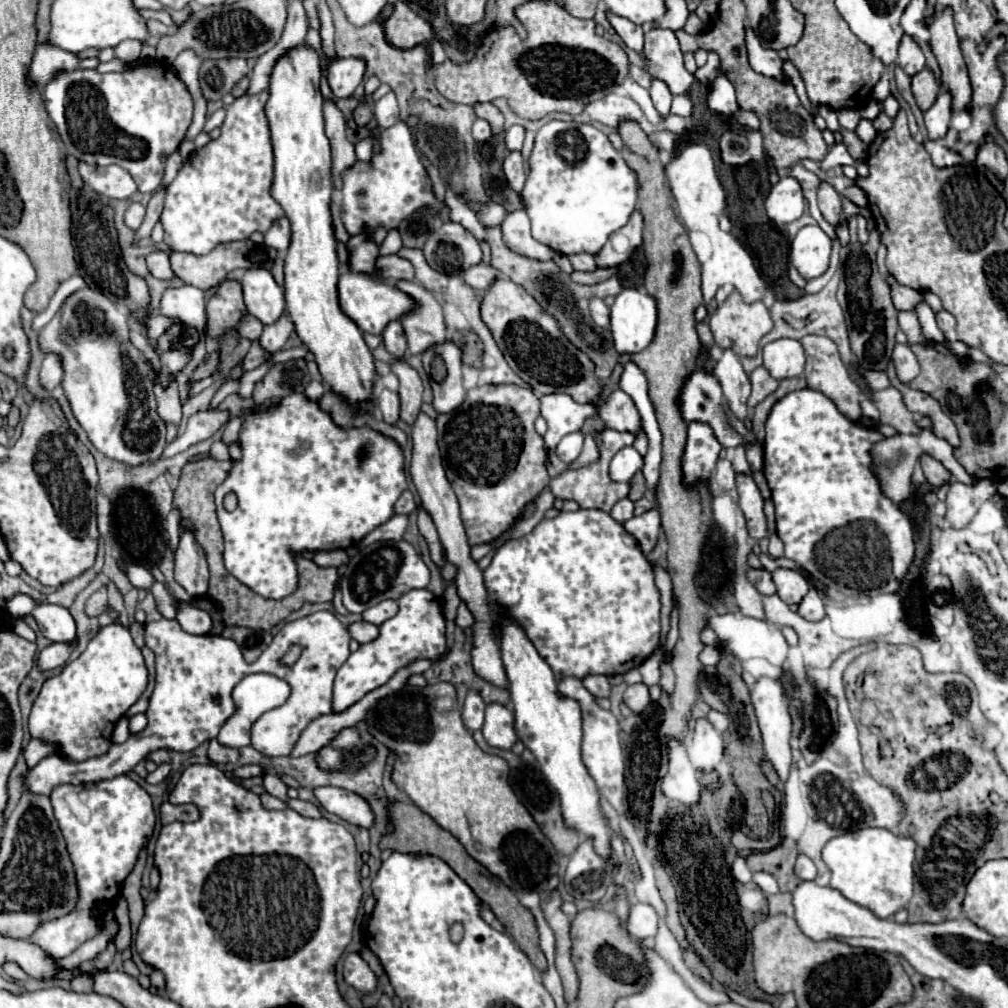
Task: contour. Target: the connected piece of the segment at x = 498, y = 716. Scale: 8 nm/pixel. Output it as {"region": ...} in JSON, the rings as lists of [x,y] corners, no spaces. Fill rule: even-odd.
{"region":[[[491,703],[487,705],[485,711],[485,725],[483,725],[483,737],[491,747],[499,747],[499,749],[511,749],[513,743],[517,741],[515,735],[515,717],[513,713],[499,705],[499,703]]]}

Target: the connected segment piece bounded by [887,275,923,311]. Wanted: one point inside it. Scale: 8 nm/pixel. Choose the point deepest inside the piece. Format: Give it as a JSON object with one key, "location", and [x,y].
{"location":[905,298]}

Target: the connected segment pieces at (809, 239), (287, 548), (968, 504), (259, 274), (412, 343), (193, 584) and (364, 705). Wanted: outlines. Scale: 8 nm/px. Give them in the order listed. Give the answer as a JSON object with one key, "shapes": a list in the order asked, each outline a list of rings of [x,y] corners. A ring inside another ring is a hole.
{"shapes":[[[[807,225],[791,241],[791,263],[807,281],[821,277],[829,267],[831,247],[831,239],[819,225]]],[[[303,393],[281,397],[269,407],[243,411],[239,431],[241,459],[231,459],[227,479],[215,491],[217,519],[225,541],[225,567],[241,583],[267,599],[283,599],[297,589],[299,573],[295,557],[305,551],[331,551],[357,545],[367,533],[389,521],[395,511],[393,505],[407,489],[403,473],[401,445],[373,429],[341,429],[317,401],[307,399]],[[225,493],[237,493],[239,505],[235,511],[225,511]]],[[[979,479],[975,485],[965,485],[965,483],[951,483],[945,505],[947,513],[945,519],[953,529],[965,527],[975,513],[979,511],[981,503],[997,493],[997,487],[991,479]]],[[[247,269],[239,283],[243,289],[243,303],[251,315],[265,325],[281,317],[285,309],[283,289],[267,269]]],[[[397,281],[399,289],[405,293],[411,293],[415,301],[419,301],[419,309],[415,313],[407,313],[407,317],[401,319],[401,325],[405,329],[407,345],[411,355],[421,355],[429,347],[445,343],[445,323],[443,323],[443,311],[435,295],[431,295],[421,285],[409,283],[409,281]]],[[[191,531],[181,533],[179,549],[175,551],[175,581],[191,595],[207,593],[207,563],[205,555]]],[[[441,655],[441,657],[437,657],[437,659],[415,659],[415,661],[411,661],[409,665],[405,665],[405,667],[401,667],[383,687],[379,687],[379,689],[375,689],[375,691],[371,691],[371,693],[367,693],[367,697],[363,697],[359,703],[355,703],[351,709],[347,709],[347,713],[339,713],[339,715],[335,715],[335,713],[331,713],[331,715],[319,715],[317,719],[313,719],[307,727],[305,727],[305,731],[299,735],[299,739],[297,739],[297,743],[295,743],[295,747],[293,747],[293,751],[291,751],[291,757],[303,757],[303,755],[307,755],[307,753],[315,753],[315,751],[319,751],[321,747],[325,747],[329,741],[333,741],[343,729],[347,729],[347,727],[353,727],[355,723],[359,723],[361,719],[363,719],[363,713],[367,713],[367,709],[371,709],[373,705],[377,705],[377,701],[379,699],[383,699],[383,697],[387,697],[387,695],[391,695],[391,693],[395,693],[395,689],[401,689],[405,683],[407,683],[407,677],[409,675],[413,675],[413,673],[423,673],[423,671],[427,671],[429,667],[433,667],[437,661],[441,661],[445,655]]]]}

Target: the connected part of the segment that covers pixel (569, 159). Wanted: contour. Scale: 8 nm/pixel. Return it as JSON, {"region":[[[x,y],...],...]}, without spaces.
{"region":[[[549,121],[537,131],[533,151],[529,155],[529,175],[523,187],[523,205],[531,219],[531,235],[563,255],[601,251],[611,233],[621,229],[637,203],[637,173],[625,163],[621,153],[611,145],[605,133],[585,123]]]}

